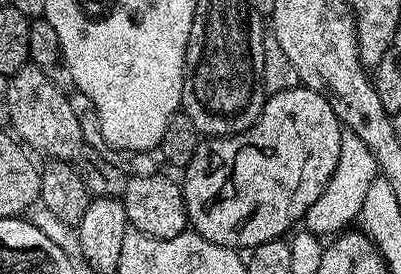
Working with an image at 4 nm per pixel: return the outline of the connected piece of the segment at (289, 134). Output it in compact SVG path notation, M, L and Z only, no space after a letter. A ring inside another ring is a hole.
M298 86L272 93L265 109L246 132L234 136L215 136L198 143L191 162L180 177L181 193L185 199L188 227L207 242L234 250L252 250L269 240L280 240L293 223L304 221L309 207L331 180L339 163L341 119L331 110L324 94L313 88Z

